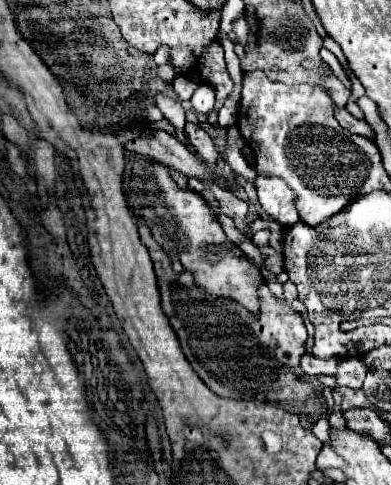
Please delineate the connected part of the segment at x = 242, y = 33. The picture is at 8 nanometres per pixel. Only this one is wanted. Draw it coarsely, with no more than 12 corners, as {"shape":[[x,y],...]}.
{"shape":[[244,18],[234,22],[234,42],[246,46],[248,22]]}

